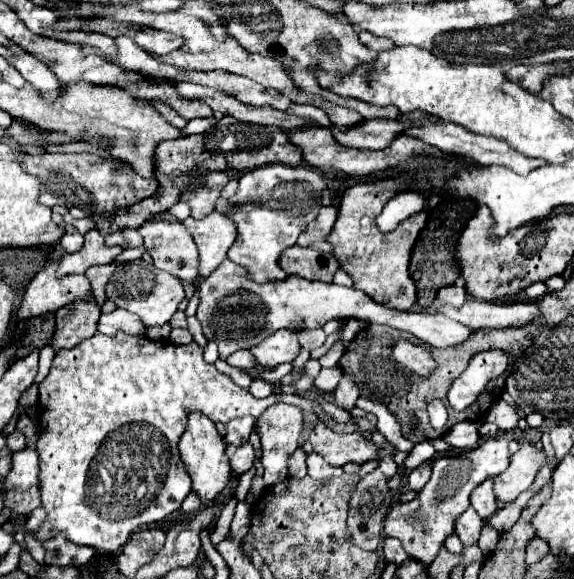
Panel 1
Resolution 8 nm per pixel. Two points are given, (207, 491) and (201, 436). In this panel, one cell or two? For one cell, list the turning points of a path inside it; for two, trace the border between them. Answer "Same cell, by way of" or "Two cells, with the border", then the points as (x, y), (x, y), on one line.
Same cell, by way of (212, 474)

